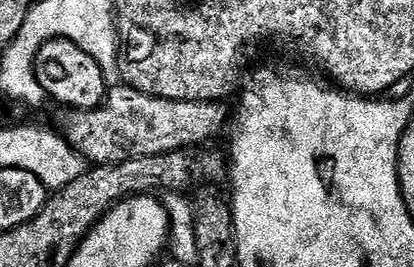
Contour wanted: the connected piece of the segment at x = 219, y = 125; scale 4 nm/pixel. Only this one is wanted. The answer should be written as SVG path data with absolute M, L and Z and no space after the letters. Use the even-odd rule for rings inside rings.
M121 84L109 89L98 108L69 113L63 137L85 163L116 166L126 160L203 147L229 125L230 110L226 107L218 102L168 102Z

